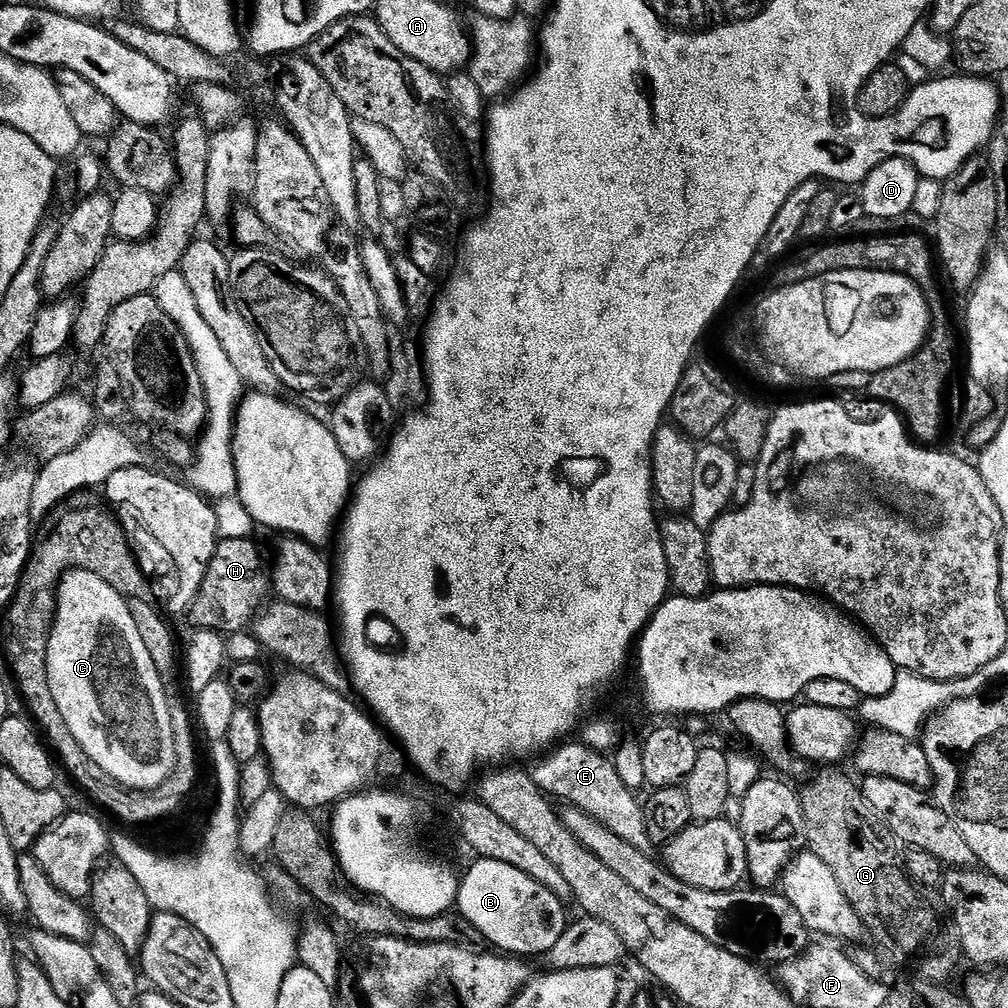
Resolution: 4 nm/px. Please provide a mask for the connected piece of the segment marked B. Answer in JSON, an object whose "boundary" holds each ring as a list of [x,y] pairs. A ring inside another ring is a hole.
{"boundary":[[[477,859],[475,863],[460,880],[459,914],[477,927],[485,941],[501,953],[516,958],[547,954],[570,923],[570,917],[564,913],[565,901],[530,878],[530,874],[506,866],[506,862]]]}

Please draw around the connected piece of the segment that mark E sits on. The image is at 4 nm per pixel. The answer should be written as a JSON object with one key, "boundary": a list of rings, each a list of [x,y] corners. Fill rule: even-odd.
{"boundary":[[[572,742],[555,747],[536,762],[538,764],[530,772],[532,780],[546,796],[578,807],[607,825],[609,830],[628,844],[649,851],[652,841],[649,838],[643,803],[638,802],[633,792],[627,788],[617,768],[606,758],[608,756],[605,753],[582,742],[568,743]]]}

